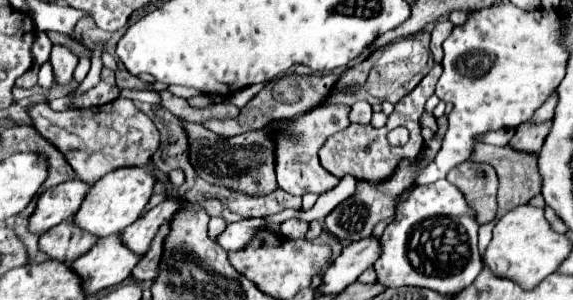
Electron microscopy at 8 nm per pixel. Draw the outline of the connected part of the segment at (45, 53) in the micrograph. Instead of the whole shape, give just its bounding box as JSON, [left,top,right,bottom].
[33,33,51,65]

